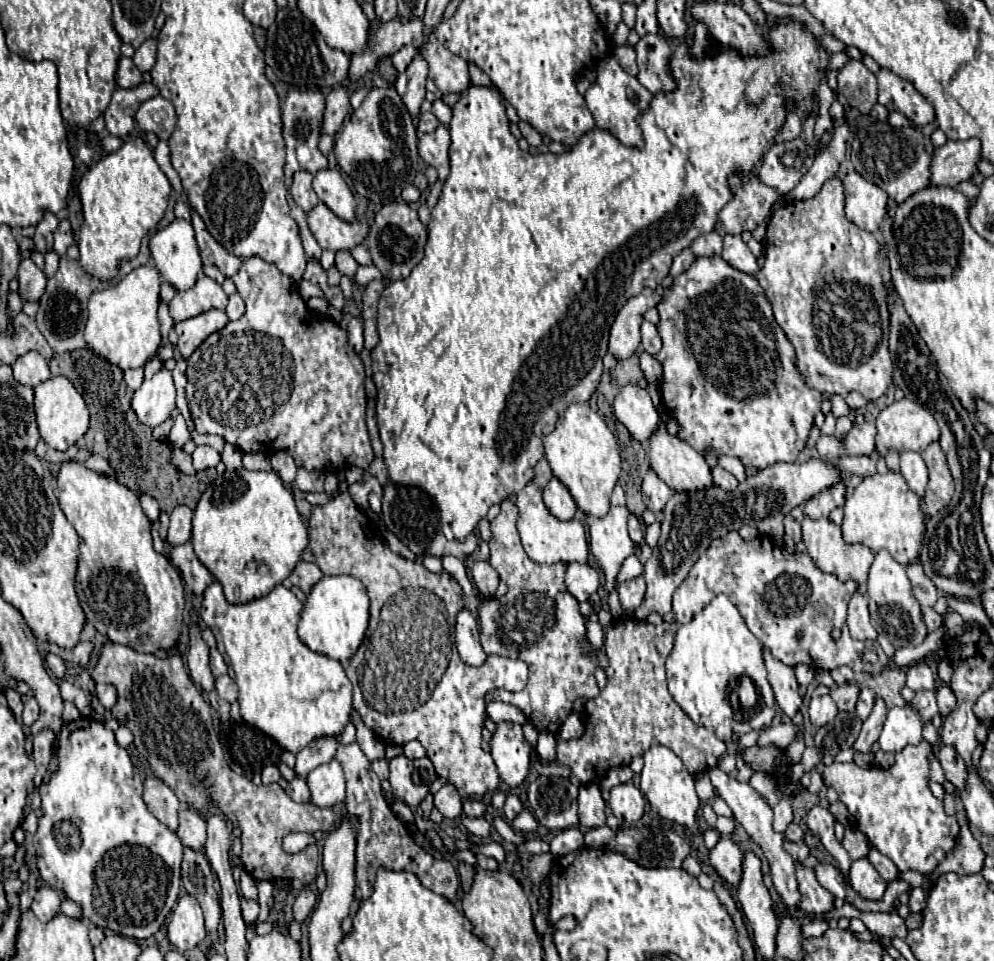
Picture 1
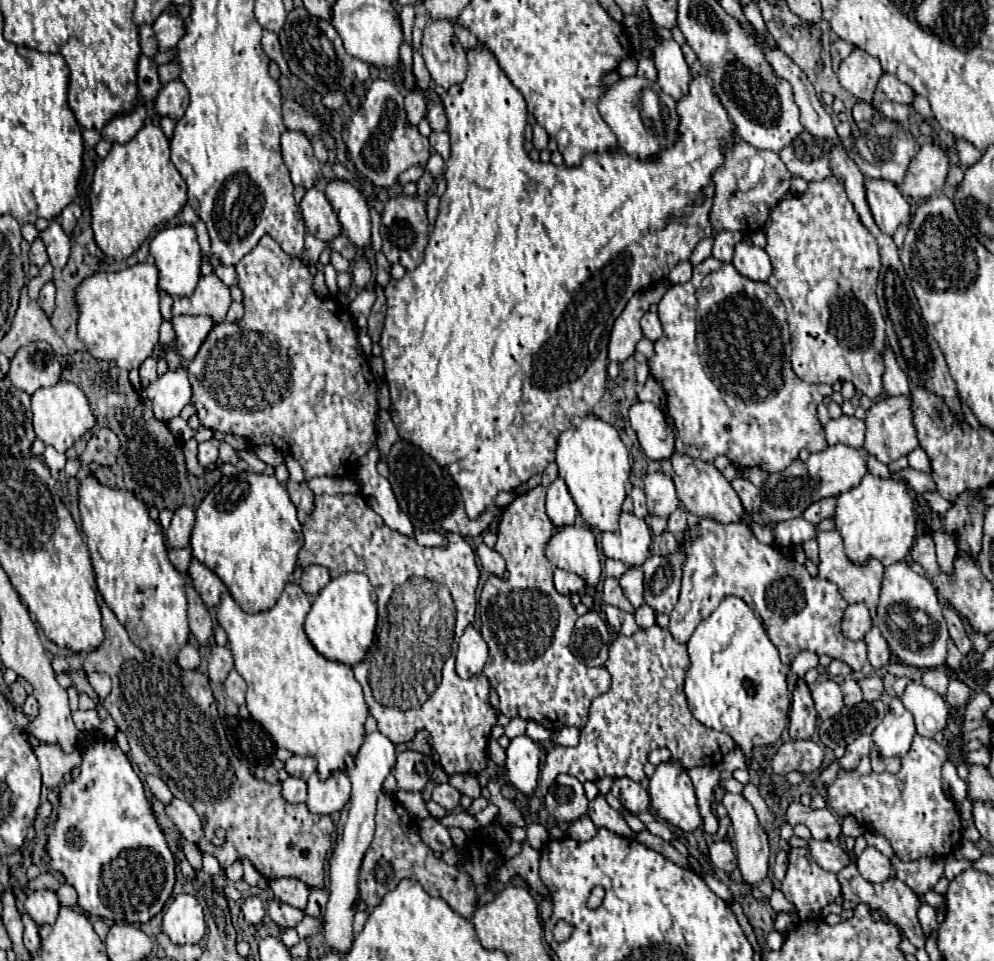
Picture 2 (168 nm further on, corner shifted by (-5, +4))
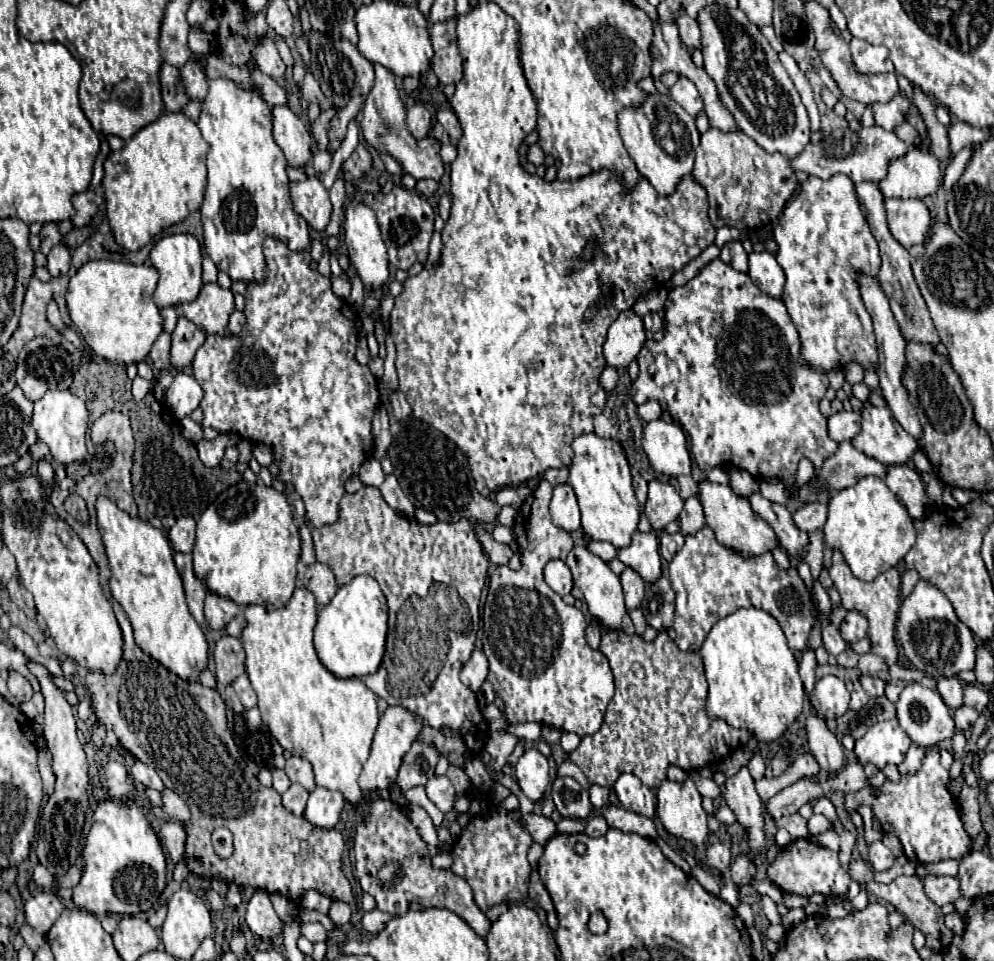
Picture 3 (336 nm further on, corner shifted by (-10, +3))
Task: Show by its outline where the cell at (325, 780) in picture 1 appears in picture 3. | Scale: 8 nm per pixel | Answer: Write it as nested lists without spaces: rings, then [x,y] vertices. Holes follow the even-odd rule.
[[[316,787],[310,793],[304,817],[316,827],[334,827],[340,821],[340,813],[346,807],[346,799],[340,791],[330,791],[324,787]]]

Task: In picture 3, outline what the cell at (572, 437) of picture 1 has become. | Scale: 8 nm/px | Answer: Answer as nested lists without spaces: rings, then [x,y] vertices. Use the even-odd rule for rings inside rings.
[[[584,433],[578,439],[574,439],[572,451],[574,451],[574,455],[572,455],[572,463],[570,463],[570,481],[568,483],[572,485],[580,511],[582,511],[584,533],[590,535],[594,541],[608,541],[616,549],[626,547],[630,543],[632,531],[636,531],[636,527],[638,527],[640,507],[638,507],[638,499],[636,499],[634,487],[632,487],[630,463],[624,455],[622,445],[616,439],[604,439],[604,437],[598,437],[596,433]]]

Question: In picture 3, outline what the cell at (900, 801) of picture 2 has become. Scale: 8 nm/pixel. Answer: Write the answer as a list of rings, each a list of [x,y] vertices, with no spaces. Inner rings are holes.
[[[926,747],[920,769],[914,775],[900,775],[900,781],[886,779],[882,787],[864,787],[856,793],[846,793],[844,809],[858,811],[860,805],[872,807],[876,819],[882,825],[882,831],[888,835],[896,835],[904,845],[906,857],[920,863],[938,863],[944,859],[960,861],[962,855],[972,847],[972,839],[964,831],[960,821],[958,803],[948,791],[950,775],[940,763],[940,753],[936,749]]]

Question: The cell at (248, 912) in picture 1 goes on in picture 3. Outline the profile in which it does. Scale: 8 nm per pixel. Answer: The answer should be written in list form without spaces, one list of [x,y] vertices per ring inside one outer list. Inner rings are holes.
[[[258,889],[246,905],[246,923],[248,923],[250,931],[262,939],[272,939],[272,937],[280,935],[280,927],[284,925],[280,921],[280,917],[276,915],[276,911],[268,899],[268,893],[262,889]]]

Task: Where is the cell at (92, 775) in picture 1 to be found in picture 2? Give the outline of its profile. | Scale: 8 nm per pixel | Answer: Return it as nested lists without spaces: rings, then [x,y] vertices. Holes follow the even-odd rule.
[[[99,738],[85,746],[79,776],[61,790],[59,818],[49,836],[47,850],[51,856],[51,868],[59,870],[67,884],[77,890],[79,908],[91,916],[123,918],[129,924],[149,922],[165,906],[175,884],[175,856],[157,826],[141,778],[113,742],[101,742]]]

